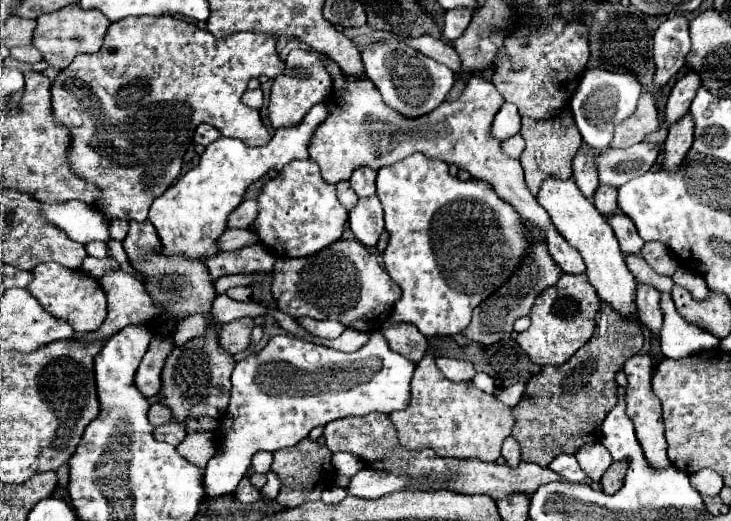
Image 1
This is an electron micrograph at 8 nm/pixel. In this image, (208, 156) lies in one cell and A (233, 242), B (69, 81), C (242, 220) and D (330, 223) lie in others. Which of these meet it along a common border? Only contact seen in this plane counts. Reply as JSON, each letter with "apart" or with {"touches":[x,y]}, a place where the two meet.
{"A":{"touches":[216,241]},"B":{"touches":[245,143]},"C":{"touches":[230,213]},"D":{"touches":[292,161]}}

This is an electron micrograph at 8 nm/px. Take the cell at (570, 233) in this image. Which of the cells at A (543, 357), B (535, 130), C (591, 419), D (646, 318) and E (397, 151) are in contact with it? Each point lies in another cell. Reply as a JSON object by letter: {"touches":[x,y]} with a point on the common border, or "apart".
{"A":{"touches":[593,286]},"B":{"touches":[552,176]},"C":{"touches":[616,310]},"D":{"touches":[634,300]},"E":{"touches":[560,233]}}

